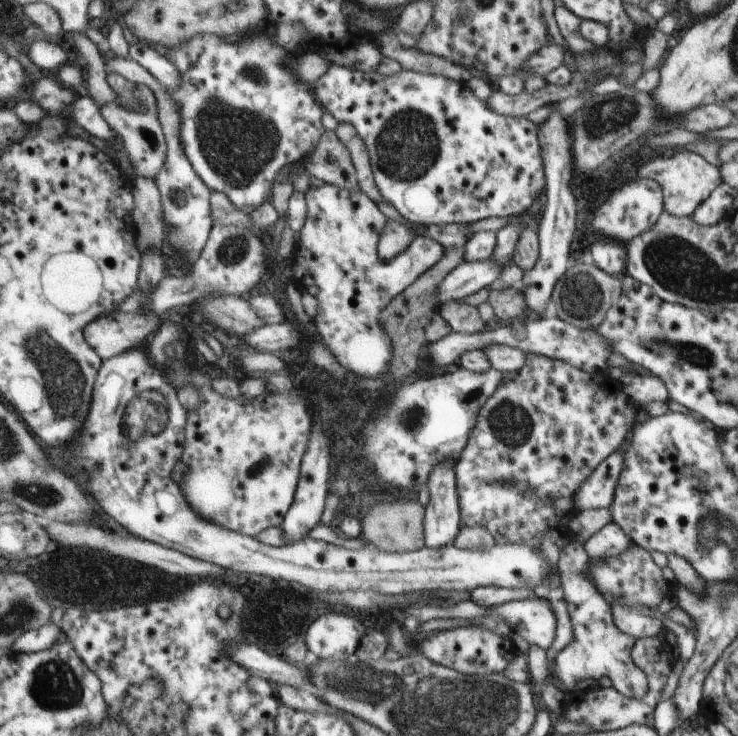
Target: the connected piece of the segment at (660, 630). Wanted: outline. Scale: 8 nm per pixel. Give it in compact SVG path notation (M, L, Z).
M615 602L611 610L616 627L636 639L660 637L666 632L661 617L649 618L637 606L621 606Z

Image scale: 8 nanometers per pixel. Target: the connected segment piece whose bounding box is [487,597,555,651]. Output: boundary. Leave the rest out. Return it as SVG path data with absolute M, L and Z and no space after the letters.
M533 597L505 602L499 606L491 606L487 610L487 616L499 617L510 627L511 632L522 637L528 646L537 646L547 651L553 642L555 616L551 612L551 606L544 599Z

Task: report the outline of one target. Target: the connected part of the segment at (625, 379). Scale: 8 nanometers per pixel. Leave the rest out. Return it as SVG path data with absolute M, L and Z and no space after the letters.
M625 372L618 380L623 384L623 392L639 405L646 403L667 403L668 392L660 378L656 376L638 375L633 372Z

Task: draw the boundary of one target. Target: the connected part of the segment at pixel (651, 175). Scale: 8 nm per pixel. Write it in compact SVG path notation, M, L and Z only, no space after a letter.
M681 151L671 156L658 155L641 166L634 168L633 174L647 179L653 179L662 190L663 211L674 217L690 217L701 201L722 183L717 167L707 163L700 155L690 151Z

